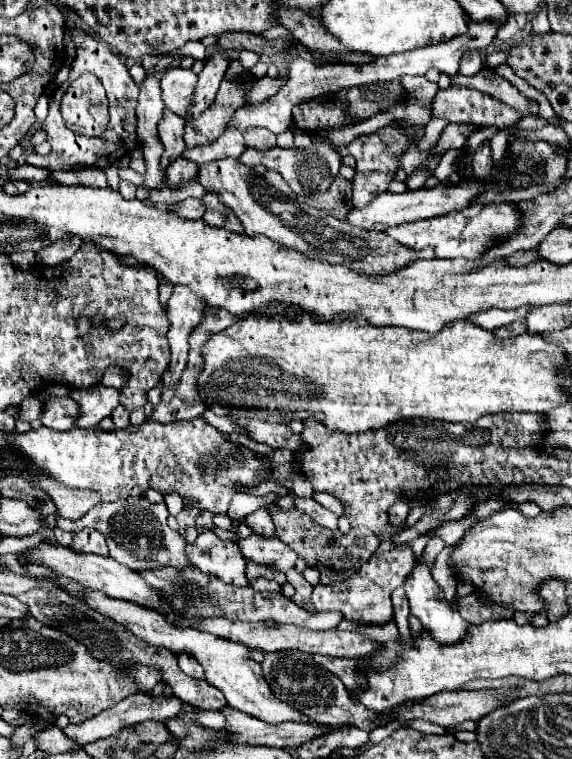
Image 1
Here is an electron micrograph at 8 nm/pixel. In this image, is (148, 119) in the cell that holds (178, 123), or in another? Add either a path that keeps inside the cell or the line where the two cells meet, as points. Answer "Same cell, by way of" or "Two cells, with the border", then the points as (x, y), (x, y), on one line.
Two cells, with the border (165, 107), (162, 121), (158, 124), (157, 129), (163, 144), (160, 166), (161, 169), (166, 170)

